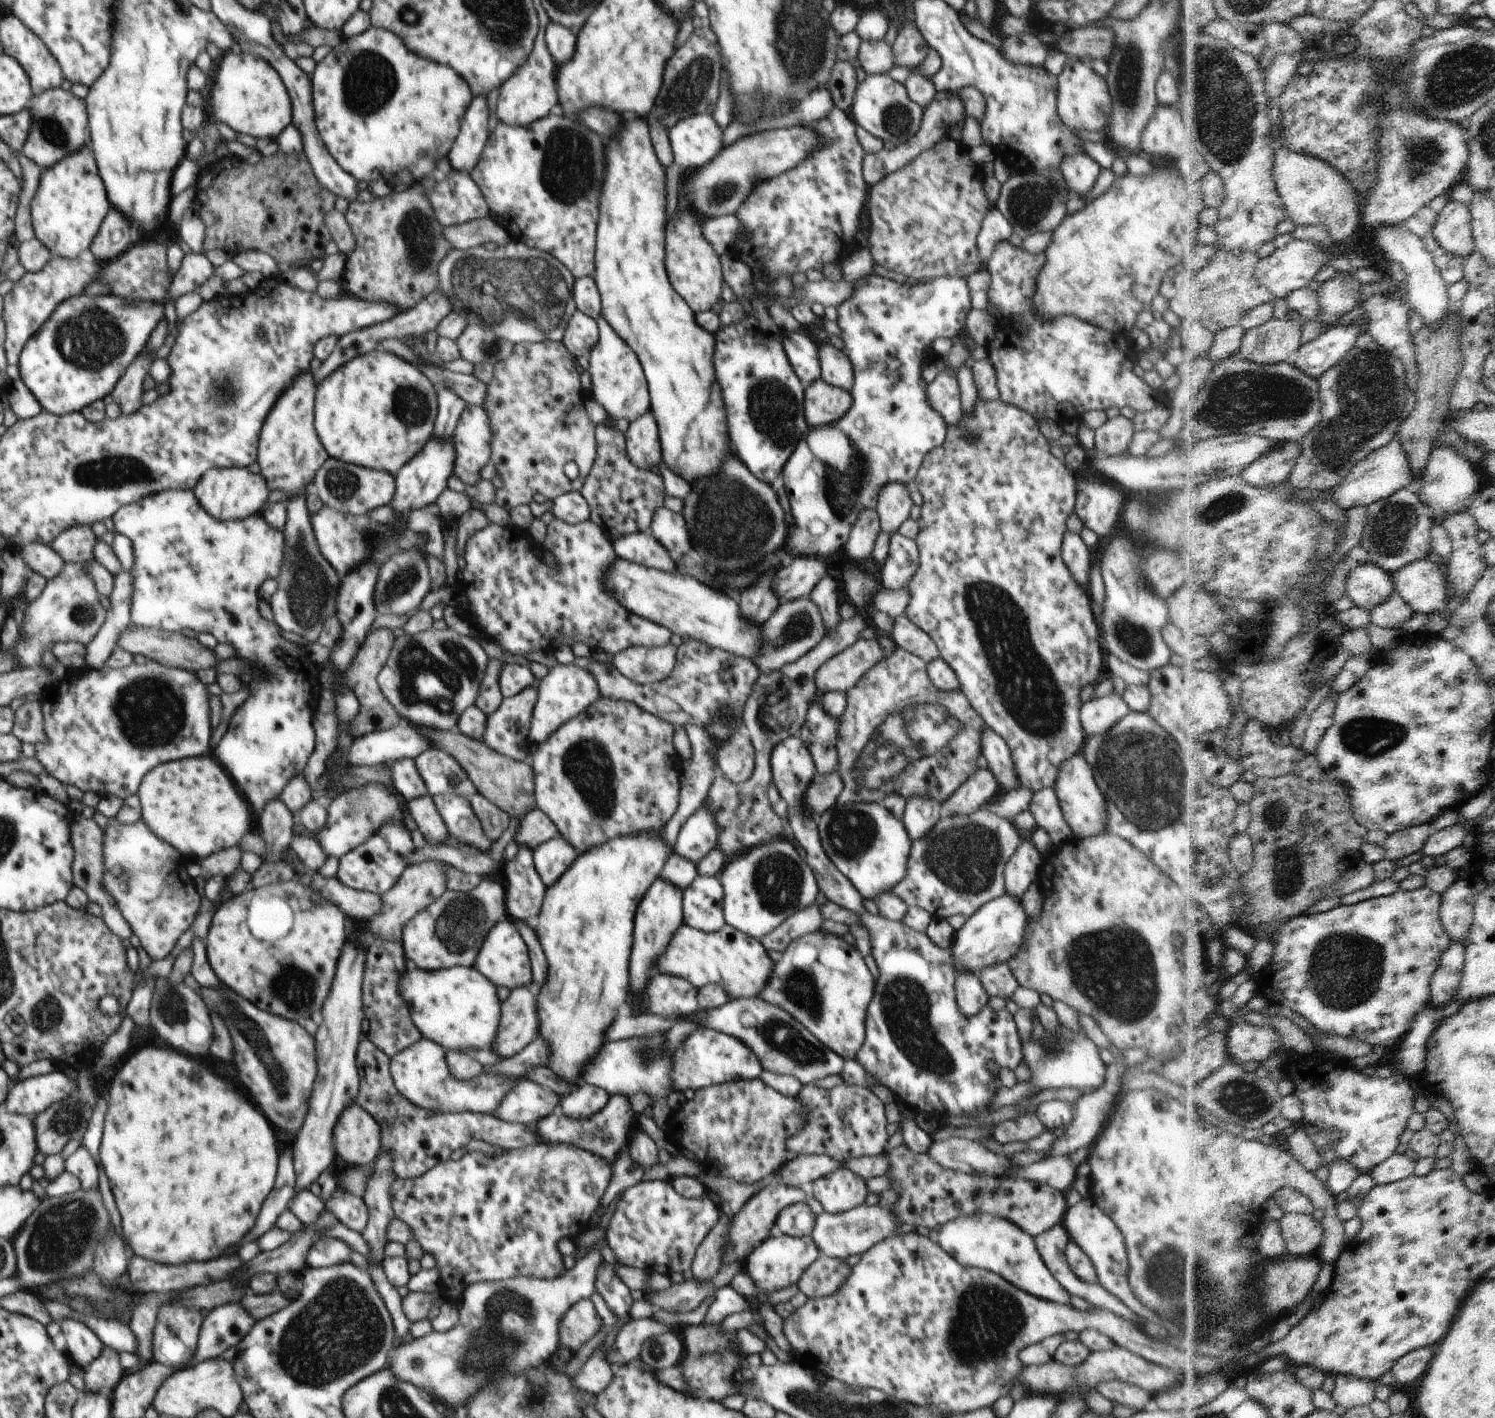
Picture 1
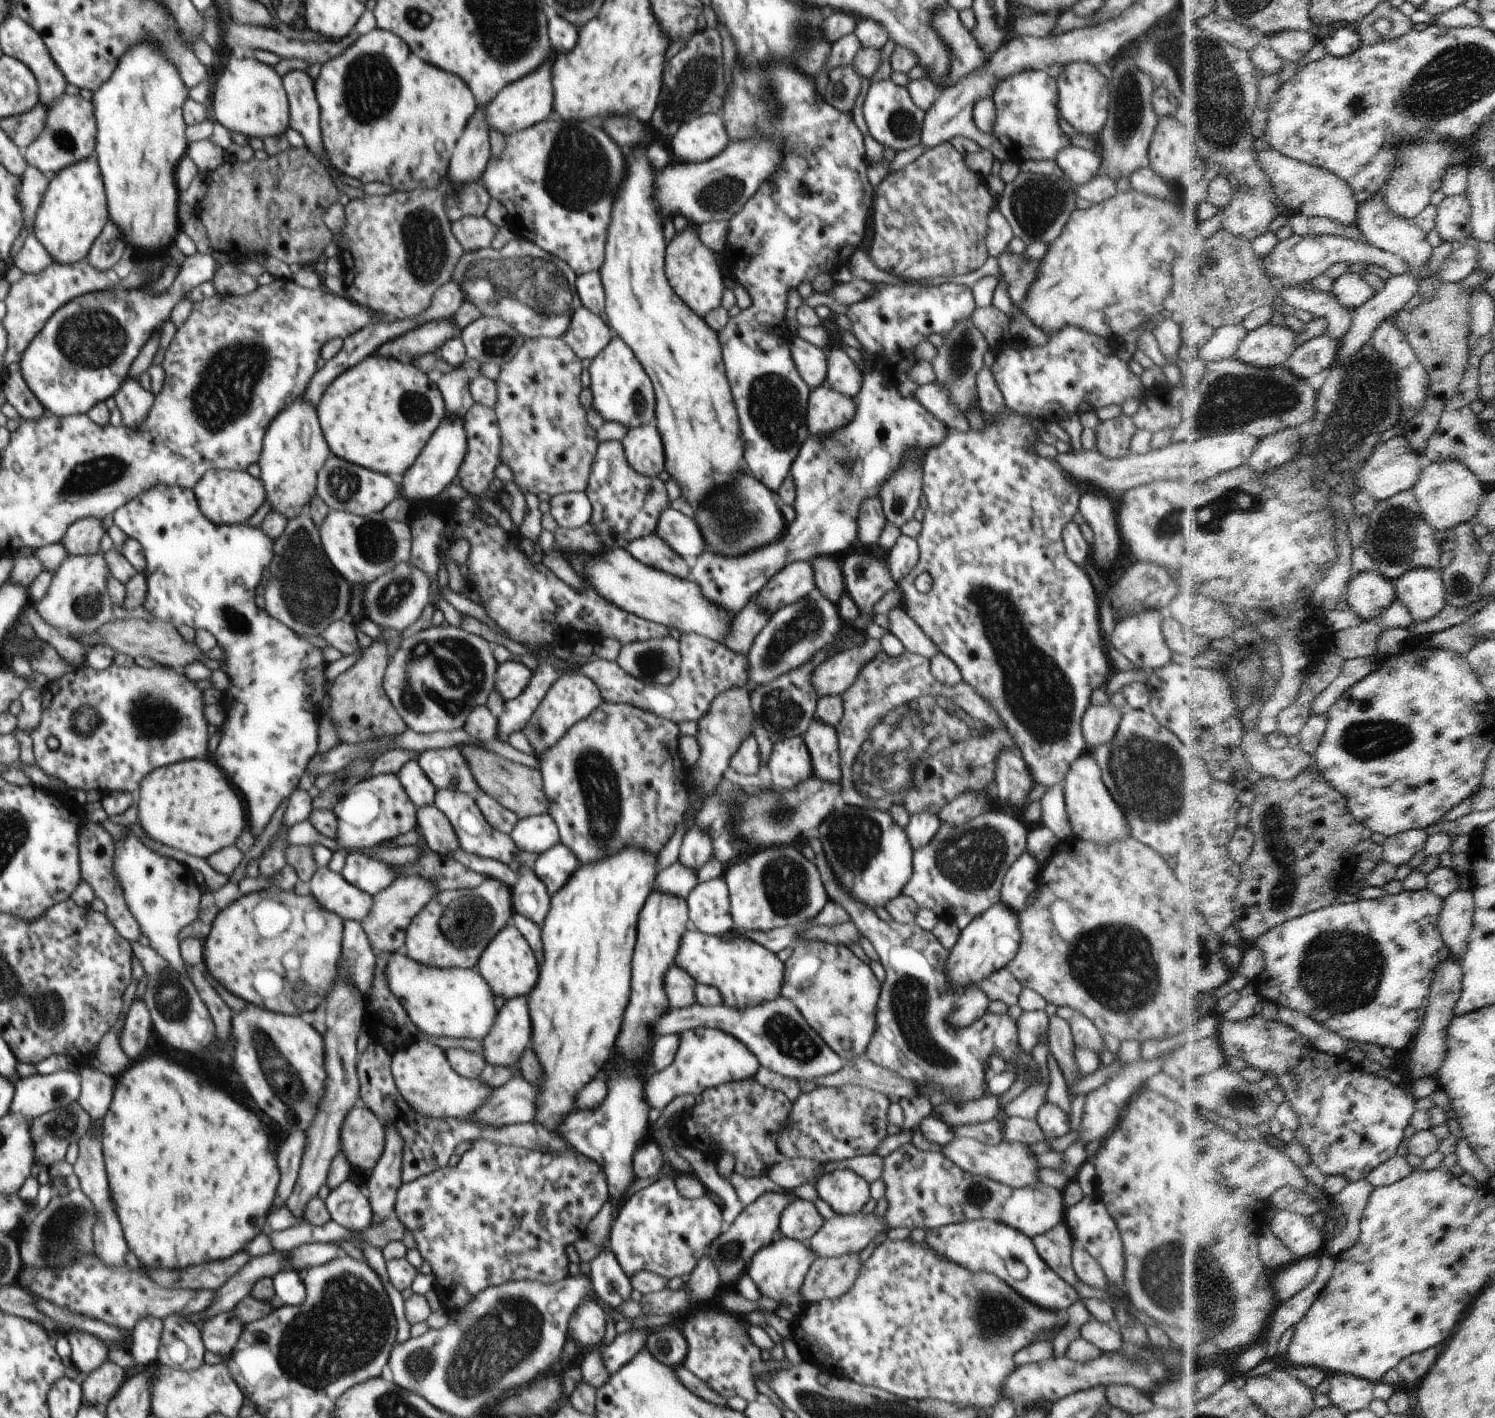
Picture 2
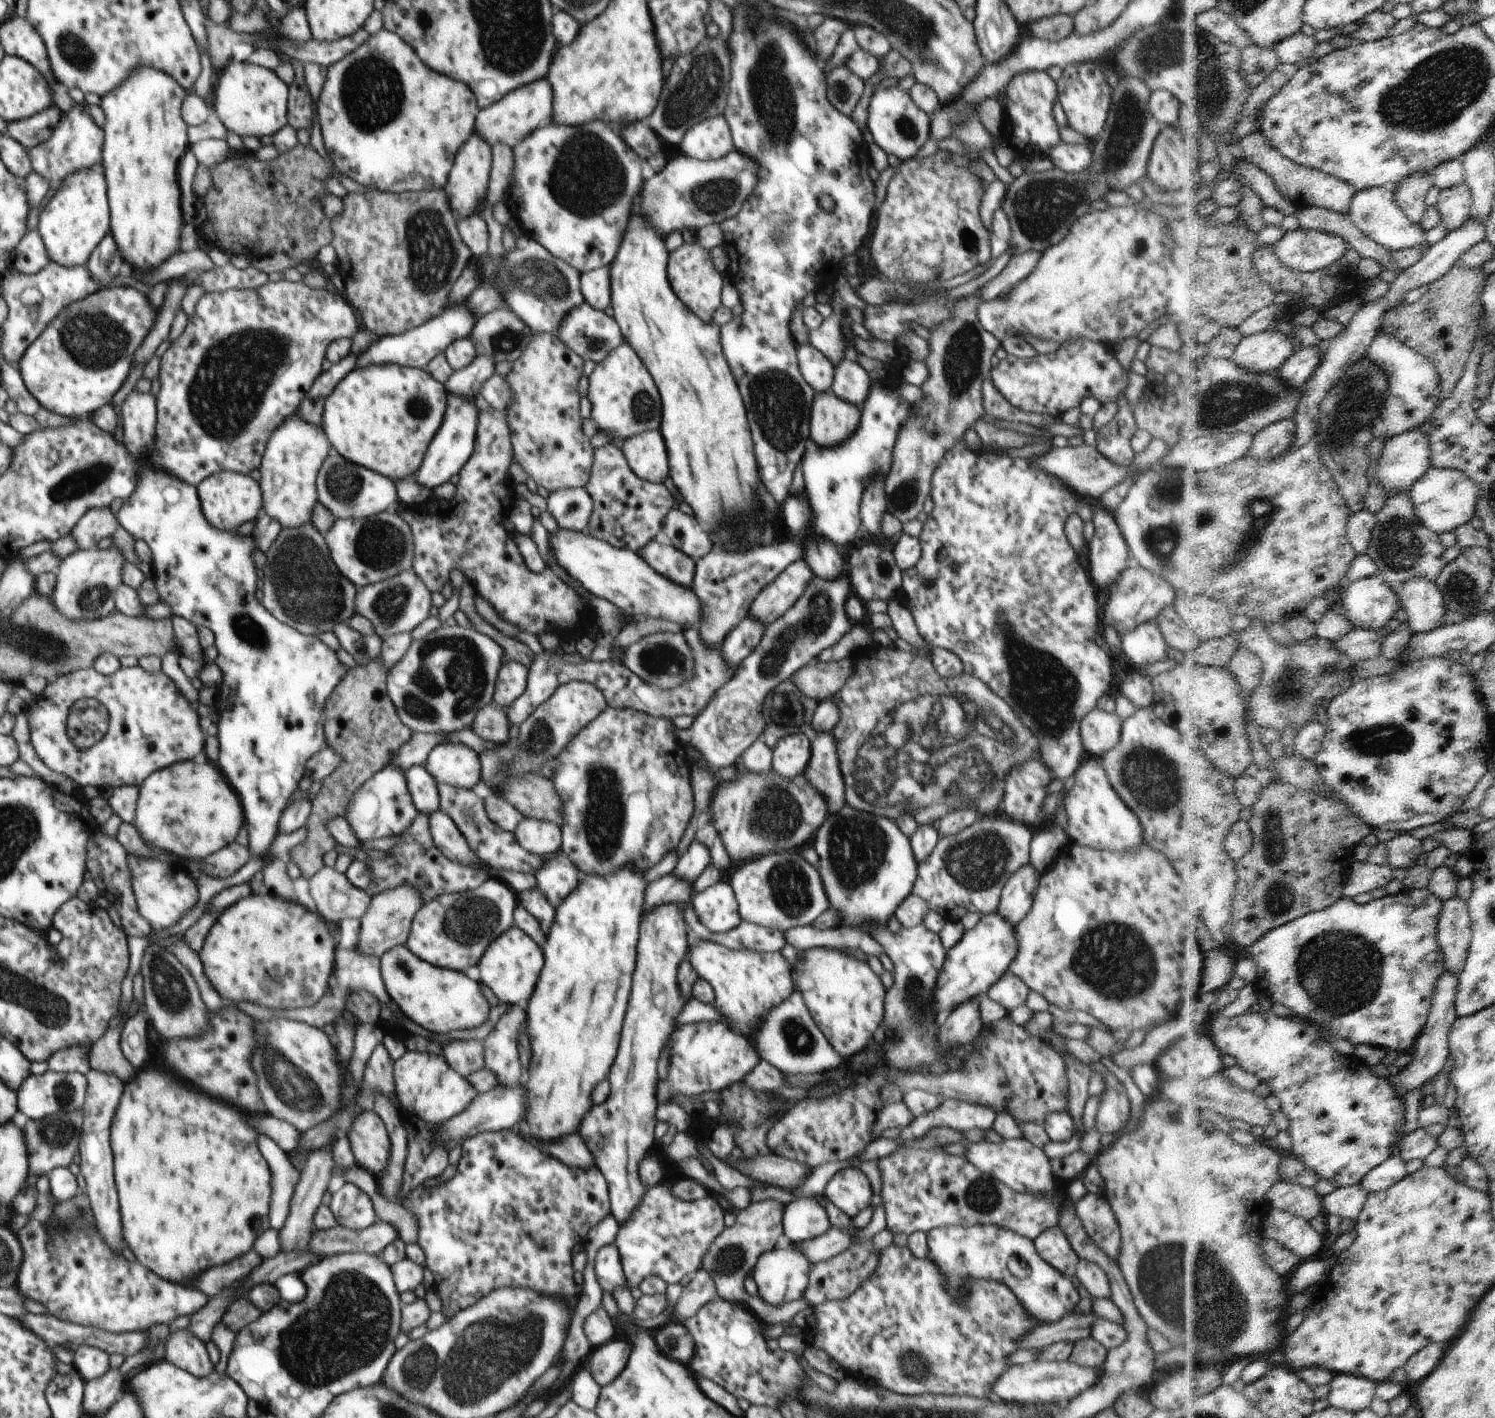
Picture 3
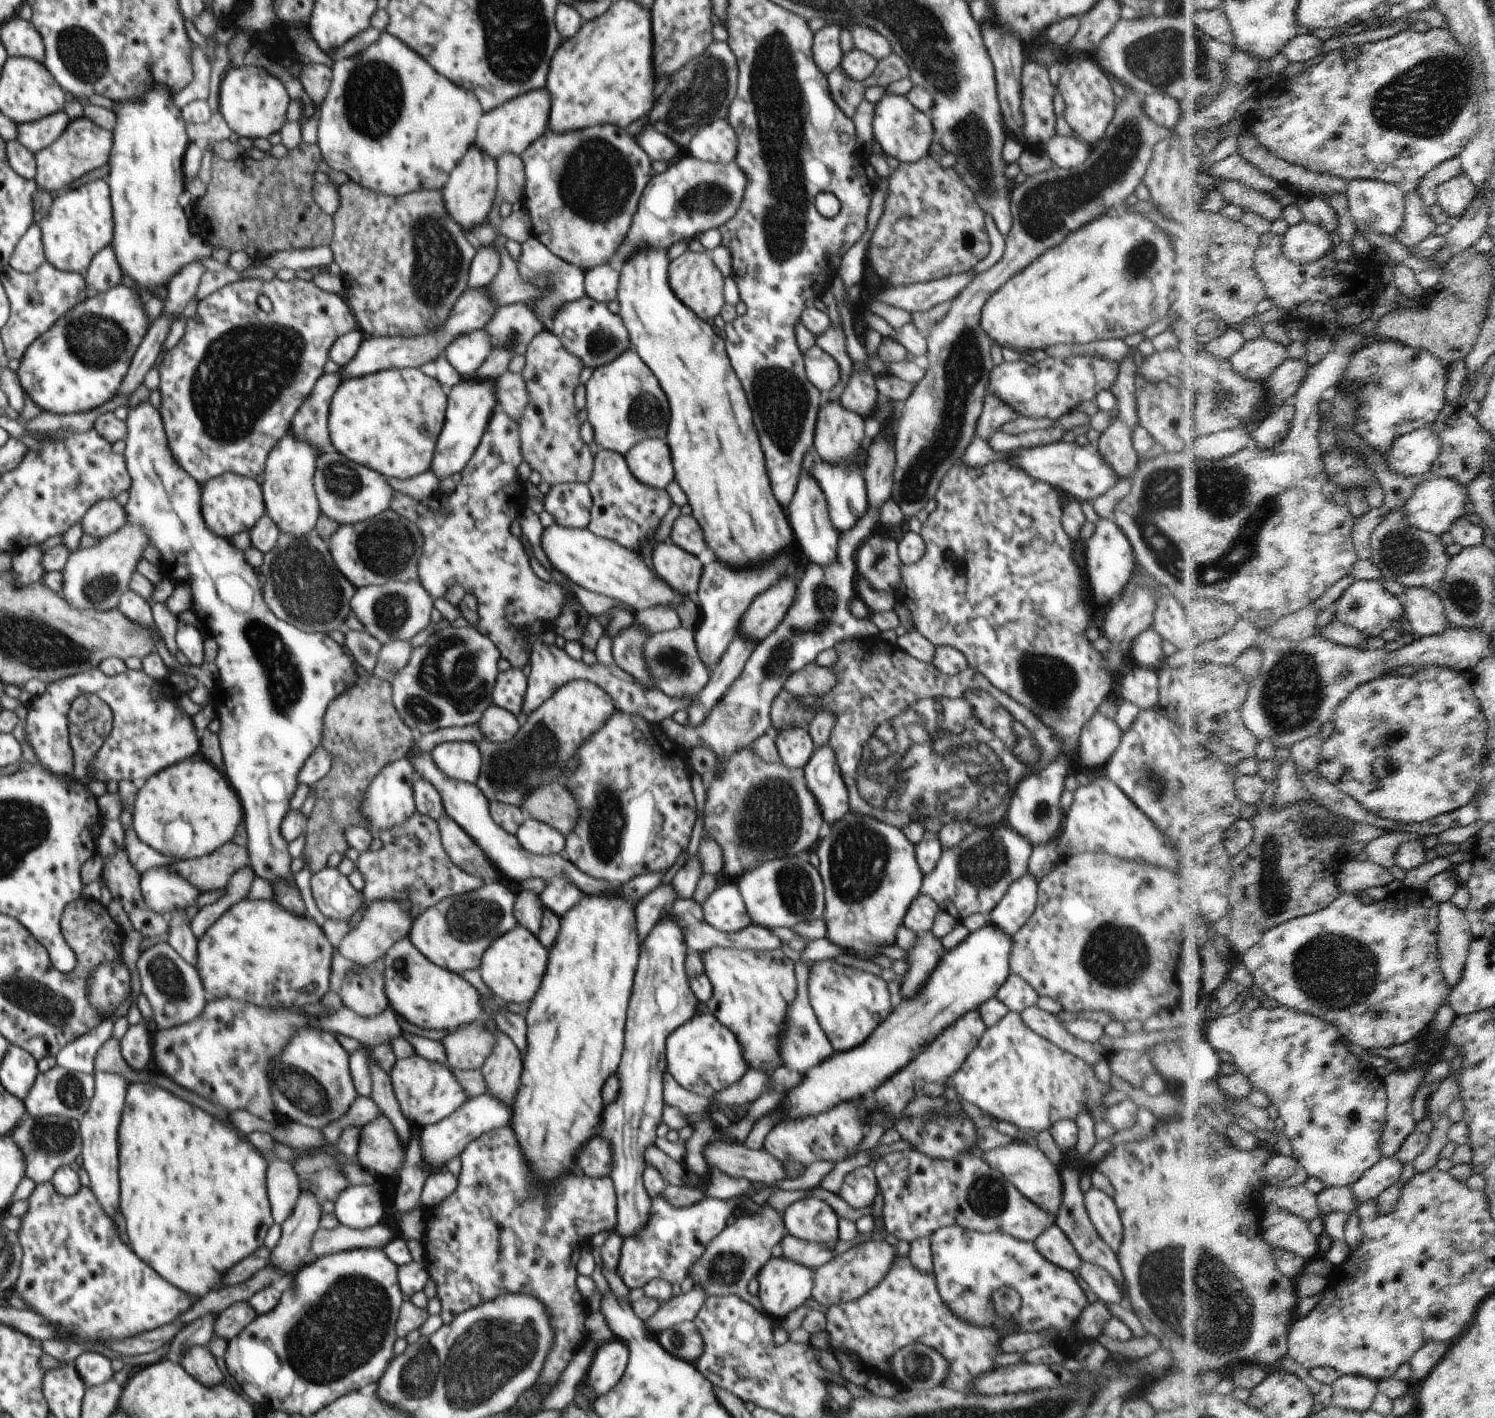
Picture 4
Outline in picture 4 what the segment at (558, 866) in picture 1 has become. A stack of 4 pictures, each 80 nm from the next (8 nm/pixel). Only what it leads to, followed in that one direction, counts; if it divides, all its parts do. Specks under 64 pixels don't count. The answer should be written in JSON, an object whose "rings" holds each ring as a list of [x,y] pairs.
{"rings":[[[554,877],[549,879],[547,887],[539,894],[543,906],[563,917],[567,911],[575,907],[583,897],[583,892],[572,883],[563,878]]]}

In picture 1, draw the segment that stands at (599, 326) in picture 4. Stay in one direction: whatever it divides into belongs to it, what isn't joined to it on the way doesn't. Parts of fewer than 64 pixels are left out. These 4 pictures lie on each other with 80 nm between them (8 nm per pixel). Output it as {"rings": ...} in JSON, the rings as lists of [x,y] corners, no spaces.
{"rings":[[[576,311],[567,322],[562,342],[575,356],[588,356],[599,341],[599,326],[596,319]]]}

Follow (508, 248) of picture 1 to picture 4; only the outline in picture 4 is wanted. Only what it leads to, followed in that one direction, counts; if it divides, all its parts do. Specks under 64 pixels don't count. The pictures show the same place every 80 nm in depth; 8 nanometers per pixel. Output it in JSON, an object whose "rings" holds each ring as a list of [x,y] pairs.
{"rings":[[[530,237],[526,242],[521,244],[521,257],[517,262],[519,273],[523,276],[525,281],[538,285],[541,290],[546,289],[548,286],[555,286],[547,292],[546,296],[537,298],[532,303],[532,309],[538,319],[546,325],[546,330],[552,329],[552,322],[554,322],[554,314],[562,307],[564,303],[579,299],[580,296],[585,294],[584,270],[580,267],[568,264],[565,260],[558,258],[552,254],[544,244],[542,244],[536,237]]]}

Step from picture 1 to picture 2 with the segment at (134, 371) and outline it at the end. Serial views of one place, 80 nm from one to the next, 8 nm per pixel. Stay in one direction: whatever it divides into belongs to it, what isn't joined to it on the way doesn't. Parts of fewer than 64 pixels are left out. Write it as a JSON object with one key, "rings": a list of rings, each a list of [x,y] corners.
{"rings":[[[125,380],[114,395],[118,410],[121,412],[122,425],[138,429],[148,418],[149,410],[155,401],[152,391],[140,386],[139,380]]]}

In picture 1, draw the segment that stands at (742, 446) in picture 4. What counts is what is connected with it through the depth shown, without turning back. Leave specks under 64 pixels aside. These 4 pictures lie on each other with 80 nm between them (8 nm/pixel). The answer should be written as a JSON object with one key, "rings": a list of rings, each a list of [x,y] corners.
{"rings":[[[642,120],[626,122],[618,132],[616,142],[606,146],[606,156],[608,174],[600,196],[600,222],[593,274],[601,294],[601,315],[634,351],[643,368],[650,386],[652,414],[660,430],[663,463],[686,482],[696,482],[698,478],[716,474],[724,464],[722,460],[726,460],[730,454],[728,420],[712,362],[716,340],[694,322],[695,312],[686,306],[684,298],[674,292],[666,276],[666,172],[650,144],[648,126]]]}

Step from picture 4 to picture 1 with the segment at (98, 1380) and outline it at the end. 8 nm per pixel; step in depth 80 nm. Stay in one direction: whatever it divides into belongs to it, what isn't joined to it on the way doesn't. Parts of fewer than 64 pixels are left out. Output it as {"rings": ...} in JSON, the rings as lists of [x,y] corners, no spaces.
{"rings":[[[74,1319],[60,1323],[67,1342],[66,1355],[84,1371],[102,1354],[103,1342],[85,1324]]]}

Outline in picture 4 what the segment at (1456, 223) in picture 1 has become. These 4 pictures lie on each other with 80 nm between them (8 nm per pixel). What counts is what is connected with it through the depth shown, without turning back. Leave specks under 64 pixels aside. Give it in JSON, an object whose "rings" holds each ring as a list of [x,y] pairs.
{"rings":[[[1464,168],[1456,178],[1439,185],[1439,200],[1445,211],[1451,215],[1453,223],[1462,218],[1477,197],[1476,178]]]}

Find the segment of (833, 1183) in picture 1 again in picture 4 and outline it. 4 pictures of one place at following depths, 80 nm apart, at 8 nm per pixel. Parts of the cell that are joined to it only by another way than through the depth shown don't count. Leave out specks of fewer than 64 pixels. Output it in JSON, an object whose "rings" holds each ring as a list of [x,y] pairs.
{"rings":[[[872,1164],[851,1170],[843,1180],[838,1196],[854,1208],[872,1208],[879,1192]]]}

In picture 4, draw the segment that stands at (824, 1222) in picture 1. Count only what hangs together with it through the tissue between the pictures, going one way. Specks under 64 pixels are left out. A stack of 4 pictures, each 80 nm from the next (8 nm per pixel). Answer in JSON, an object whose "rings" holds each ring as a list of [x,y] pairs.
{"rings":[[[786,1230],[780,1242],[782,1257],[816,1270],[832,1259],[831,1246],[824,1243],[811,1243],[791,1235]]]}

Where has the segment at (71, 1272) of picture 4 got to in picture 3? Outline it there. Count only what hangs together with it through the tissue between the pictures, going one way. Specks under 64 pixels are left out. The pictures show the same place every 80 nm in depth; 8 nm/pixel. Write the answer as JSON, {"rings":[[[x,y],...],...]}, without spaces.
{"rings":[[[48,1175],[38,1177],[35,1189],[37,1205],[29,1214],[28,1223],[16,1234],[23,1250],[23,1261],[15,1286],[24,1298],[44,1305],[49,1315],[75,1325],[111,1333],[131,1333],[146,1331],[154,1325],[168,1325],[178,1316],[191,1316],[208,1302],[206,1293],[164,1280],[137,1260],[130,1262],[121,1252],[115,1252],[101,1235],[96,1222],[91,1223],[78,1215],[69,1227],[53,1229],[53,1211],[60,1201],[51,1193]]]}

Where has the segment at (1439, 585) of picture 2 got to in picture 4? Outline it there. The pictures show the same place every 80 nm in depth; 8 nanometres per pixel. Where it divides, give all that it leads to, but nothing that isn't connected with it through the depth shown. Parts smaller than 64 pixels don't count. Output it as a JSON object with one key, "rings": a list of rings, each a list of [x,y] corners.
{"rings":[[[1424,587],[1407,588],[1402,598],[1406,606],[1405,619],[1422,638],[1444,634],[1451,627],[1447,606],[1435,591]]]}

